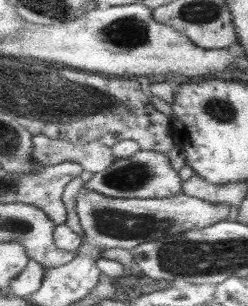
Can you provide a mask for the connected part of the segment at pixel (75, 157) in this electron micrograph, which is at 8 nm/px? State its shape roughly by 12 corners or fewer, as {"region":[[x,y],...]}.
{"region":[[37,134],[32,159],[53,168],[71,162],[96,174],[116,161],[100,140],[73,143]]}

